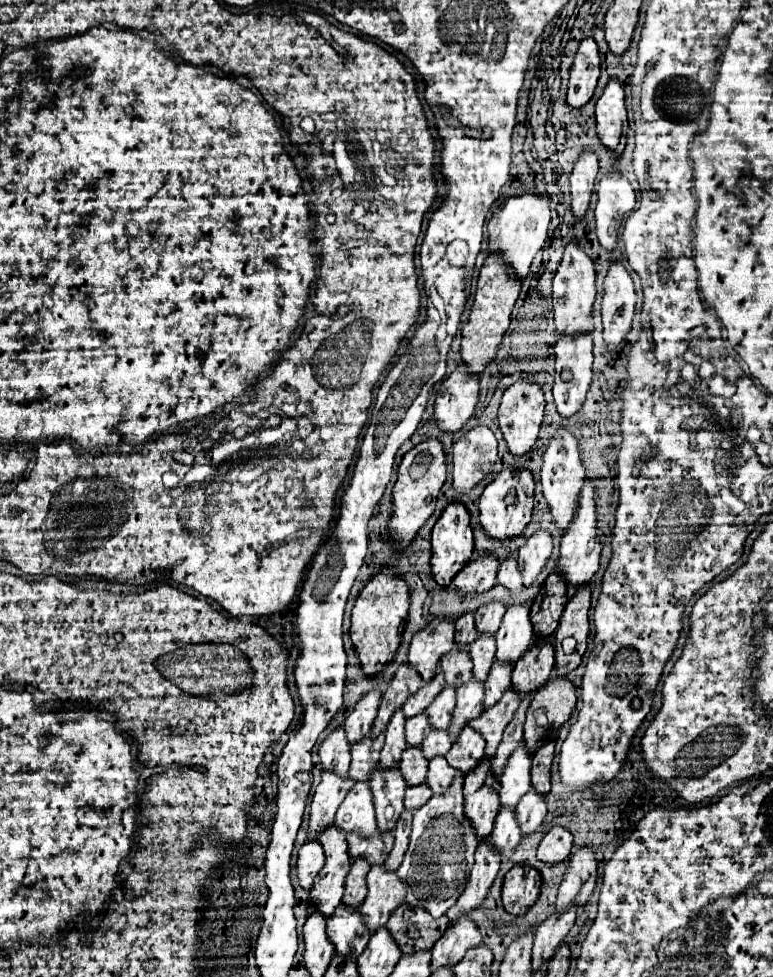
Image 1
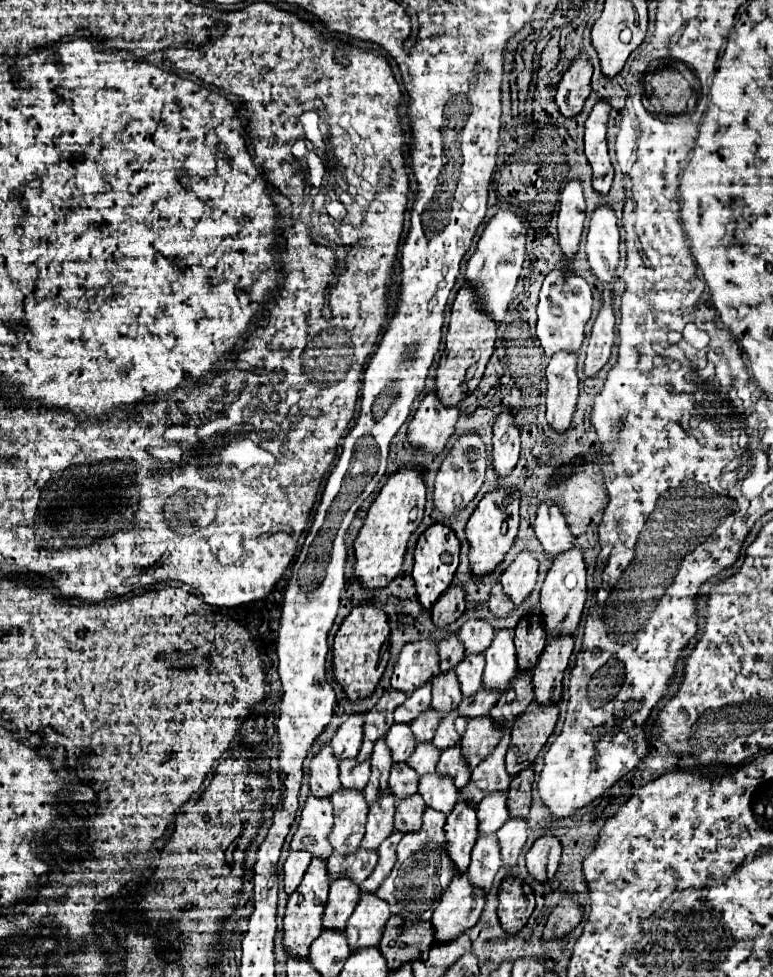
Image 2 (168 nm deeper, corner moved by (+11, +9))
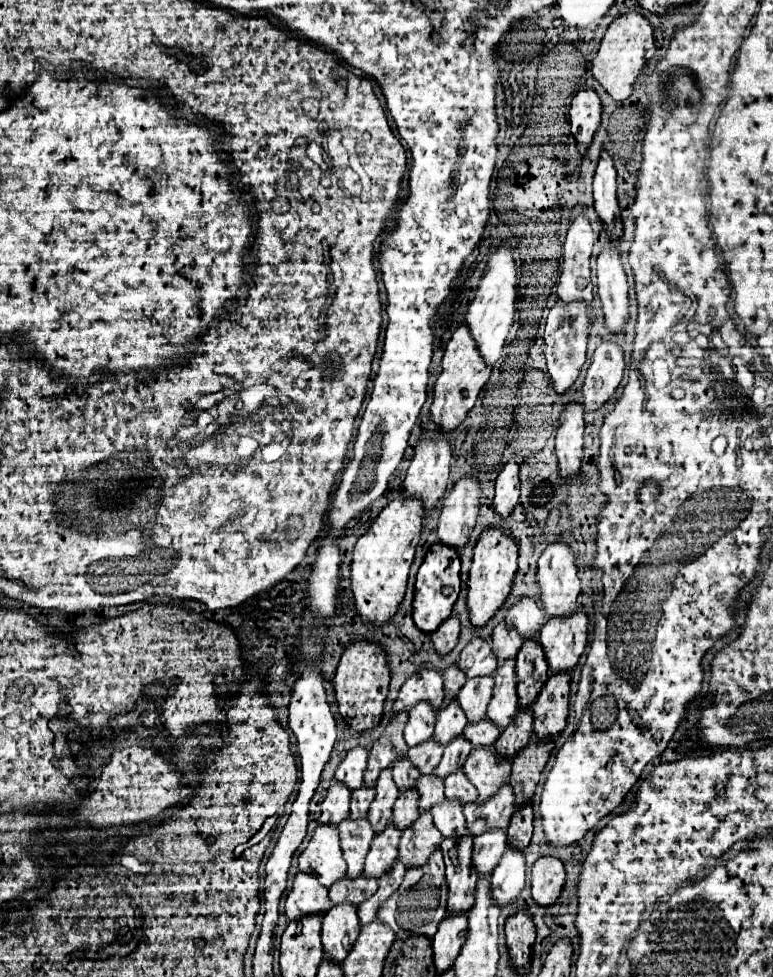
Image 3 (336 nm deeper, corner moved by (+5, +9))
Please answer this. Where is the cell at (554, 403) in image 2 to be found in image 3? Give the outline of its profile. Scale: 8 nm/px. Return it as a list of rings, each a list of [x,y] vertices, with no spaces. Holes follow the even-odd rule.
[[[569,402],[559,416],[559,428],[555,436],[555,450],[559,458],[559,472],[569,478],[579,472],[583,458],[583,404]]]

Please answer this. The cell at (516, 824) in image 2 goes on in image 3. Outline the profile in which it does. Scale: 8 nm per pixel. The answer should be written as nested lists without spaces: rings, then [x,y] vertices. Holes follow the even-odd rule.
[[[507,846],[499,864],[491,874],[491,892],[499,906],[513,902],[525,886],[525,854]]]

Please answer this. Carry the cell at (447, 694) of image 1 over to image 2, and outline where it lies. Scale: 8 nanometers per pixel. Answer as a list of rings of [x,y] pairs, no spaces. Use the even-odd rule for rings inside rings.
[[[427,710],[423,714],[419,714],[419,718],[415,722],[411,722],[411,730],[417,742],[431,742],[433,734],[435,734],[435,726],[439,724],[439,714],[435,710]]]

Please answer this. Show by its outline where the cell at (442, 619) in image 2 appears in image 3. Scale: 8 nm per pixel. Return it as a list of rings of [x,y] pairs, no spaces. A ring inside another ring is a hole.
[[[451,614],[433,634],[431,634],[431,640],[437,648],[439,654],[447,654],[449,650],[453,650],[455,642],[457,642],[457,636],[459,636],[459,630],[461,630],[461,622],[459,622],[459,616],[457,614]]]

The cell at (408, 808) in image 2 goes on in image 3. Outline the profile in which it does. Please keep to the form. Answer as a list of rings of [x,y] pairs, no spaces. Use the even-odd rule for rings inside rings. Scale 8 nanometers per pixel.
[[[429,810],[419,812],[419,818],[403,830],[399,842],[399,858],[405,866],[421,866],[427,862],[433,846],[441,844],[441,832],[435,828]]]

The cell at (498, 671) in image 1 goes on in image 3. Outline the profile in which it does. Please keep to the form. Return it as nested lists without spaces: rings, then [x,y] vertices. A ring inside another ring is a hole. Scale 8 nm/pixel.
[[[485,716],[479,722],[467,724],[463,734],[465,738],[469,738],[469,742],[473,742],[473,746],[491,746],[497,740],[497,734],[501,734],[501,730],[493,724],[491,718]]]

